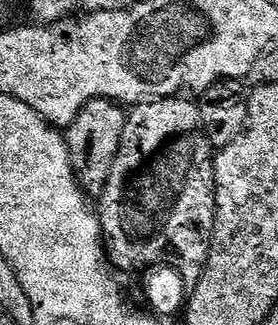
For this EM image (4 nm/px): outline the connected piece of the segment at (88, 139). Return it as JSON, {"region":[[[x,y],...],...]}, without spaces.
{"region":[[[98,97],[83,108],[71,125],[66,126],[65,136],[71,152],[71,161],[75,164],[80,184],[88,194],[99,195],[105,189],[113,171],[114,160],[118,157],[127,116],[128,110],[120,102]]]}

